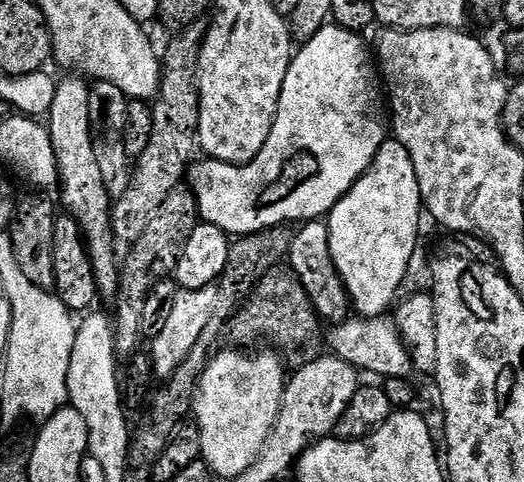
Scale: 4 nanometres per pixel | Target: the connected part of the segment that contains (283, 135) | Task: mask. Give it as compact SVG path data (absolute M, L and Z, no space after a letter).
M326 25L319 29L317 33L313 37L311 37L308 42L302 44L294 54L292 62L289 63L287 76L284 77L283 81L283 89L280 90L280 97L279 97L279 105L277 106L277 116L275 117L275 121L271 125L271 133L267 137L267 141L263 145L263 149L259 149L259 153L257 154L254 159L250 163L243 163L243 164L236 164L236 163L224 163L223 161L219 161L218 159L210 159L208 157L202 158L202 163L194 162L192 166L188 168L187 171L187 183L188 186L191 188L193 195L197 198L197 205L198 205L198 213L200 215L200 218L204 220L206 223L210 223L211 225L218 226L219 229L225 231L226 235L229 237L240 237L243 235L250 235L251 233L255 233L256 231L262 231L263 229L267 229L268 227L279 227L284 225L297 225L300 224L302 221L310 221L310 220L320 220L322 217L328 216L329 212L332 210L332 208L336 205L338 201L348 191L352 188L353 185L355 185L356 181L364 172L368 169L369 164L373 162L373 159L376 156L376 153L378 149L381 147L381 144L384 143L387 139L387 125L381 121L380 117L376 115L375 111L377 109L376 105L381 97L383 97L383 89L381 86L381 79L378 75L378 72L376 71L376 68L373 66L369 66L369 55L371 59L371 53L369 50L369 53L367 51L366 45L363 43L362 37L356 30L349 30L347 28L343 28L338 25Z

